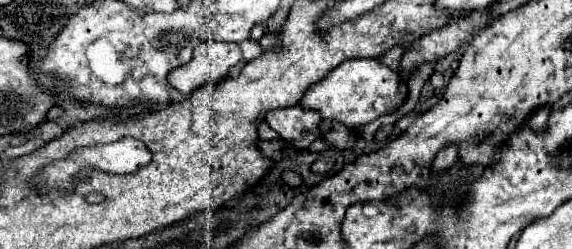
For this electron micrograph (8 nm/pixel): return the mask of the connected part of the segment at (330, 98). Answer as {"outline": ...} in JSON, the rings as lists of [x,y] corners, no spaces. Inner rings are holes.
{"outline":[[[356,58],[342,62],[326,78],[322,78],[322,82],[310,86],[310,90],[302,98],[302,106],[318,110],[326,120],[338,120],[348,128],[358,128],[376,120],[372,104],[378,96],[390,96],[392,100],[398,102],[398,106],[402,106],[408,98],[408,84],[396,70],[390,70],[380,60]]]}

